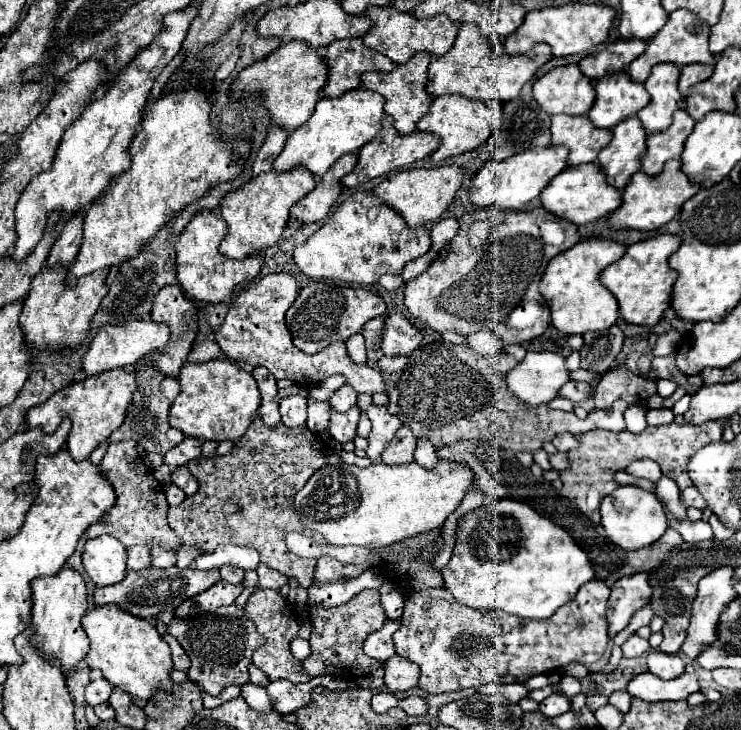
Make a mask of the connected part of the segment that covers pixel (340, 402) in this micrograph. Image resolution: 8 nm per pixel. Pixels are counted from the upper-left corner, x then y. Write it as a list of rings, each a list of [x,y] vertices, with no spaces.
[[[344,384],[342,388],[338,388],[336,392],[332,392],[332,396],[330,396],[330,406],[332,408],[336,408],[338,412],[346,412],[348,408],[352,408],[354,404],[356,404],[356,390],[352,390],[352,386],[348,386],[348,384]]]

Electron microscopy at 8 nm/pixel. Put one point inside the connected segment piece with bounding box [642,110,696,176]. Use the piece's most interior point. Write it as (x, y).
(662, 146)

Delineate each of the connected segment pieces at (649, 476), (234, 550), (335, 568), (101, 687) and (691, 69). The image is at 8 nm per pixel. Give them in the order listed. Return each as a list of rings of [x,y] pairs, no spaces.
[[[638,460],[638,462],[632,462],[628,468],[626,468],[628,474],[636,476],[636,478],[646,478],[650,482],[658,482],[662,478],[662,472],[660,472],[660,466],[652,460]]]
[[[222,544],[218,546],[212,554],[204,554],[200,558],[196,558],[192,562],[190,568],[212,568],[212,564],[236,564],[242,570],[256,570],[260,564],[260,554],[254,548],[242,548],[242,546],[234,546],[234,544]]]
[[[320,556],[318,564],[316,564],[314,578],[316,578],[316,582],[332,582],[336,578],[356,578],[356,576],[360,576],[364,570],[368,570],[372,566],[374,566],[372,562],[364,562],[364,564],[342,564],[336,558]]]
[[[104,678],[92,680],[92,682],[86,686],[86,692],[84,692],[86,704],[96,706],[96,704],[100,704],[100,702],[106,702],[108,696],[110,696],[110,692],[112,692],[112,684],[110,684],[108,680],[104,680]]]
[[[702,64],[686,66],[686,68],[682,68],[682,76],[680,76],[678,88],[680,88],[680,92],[686,96],[686,94],[688,94],[688,88],[690,88],[692,84],[704,82],[708,76],[712,76],[712,66],[702,66]]]

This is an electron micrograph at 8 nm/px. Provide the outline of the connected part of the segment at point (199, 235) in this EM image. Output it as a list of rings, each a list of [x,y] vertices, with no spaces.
[[[200,210],[184,228],[176,242],[176,268],[178,282],[184,292],[194,300],[204,302],[224,302],[234,292],[234,286],[258,276],[263,265],[263,255],[254,254],[244,260],[232,260],[218,252],[222,238],[226,236],[226,222],[210,210]]]

